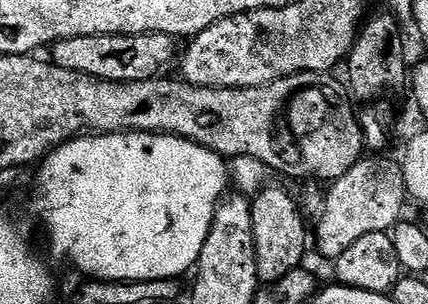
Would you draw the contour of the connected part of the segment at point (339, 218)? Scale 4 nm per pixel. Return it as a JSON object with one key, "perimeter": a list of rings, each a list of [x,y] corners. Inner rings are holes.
{"perimeter":[[[364,157],[349,169],[340,179],[334,180],[327,191],[327,199],[322,200],[321,210],[318,212],[319,224],[313,227],[313,243],[319,246],[321,254],[327,258],[327,261],[333,261],[353,245],[360,237],[365,237],[365,233],[390,232],[395,224],[404,218],[403,206],[409,203],[407,194],[405,173],[403,172],[402,162],[396,159],[370,159]]]}

